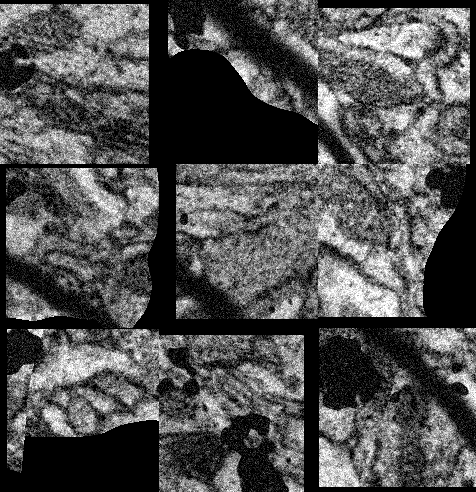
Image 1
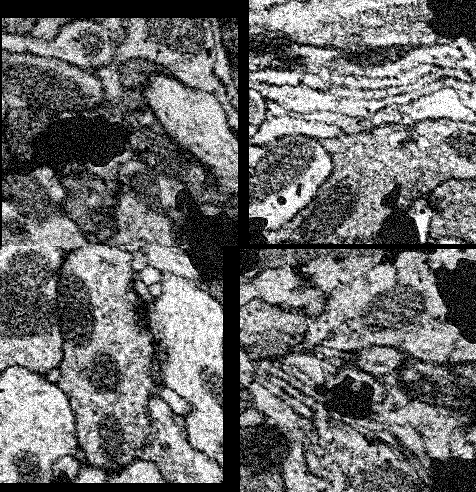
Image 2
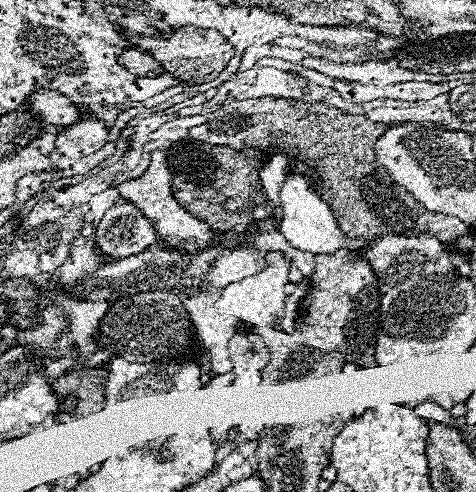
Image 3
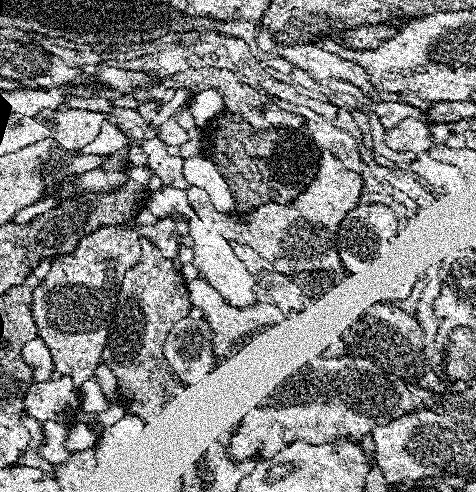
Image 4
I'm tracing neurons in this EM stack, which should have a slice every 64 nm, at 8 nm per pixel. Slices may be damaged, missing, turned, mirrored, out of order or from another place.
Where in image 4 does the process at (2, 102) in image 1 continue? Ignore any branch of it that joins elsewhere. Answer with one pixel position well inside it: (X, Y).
(407, 136)

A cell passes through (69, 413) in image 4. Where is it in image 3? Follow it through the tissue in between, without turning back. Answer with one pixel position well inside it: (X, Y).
(381, 456)

